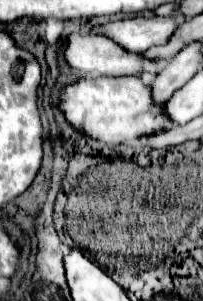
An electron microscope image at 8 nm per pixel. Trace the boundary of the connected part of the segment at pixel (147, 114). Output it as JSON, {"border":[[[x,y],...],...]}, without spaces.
{"border":[[[138,76],[120,78],[80,78],[74,84],[62,86],[58,108],[64,112],[72,128],[82,130],[92,140],[104,144],[120,144],[136,140],[138,136],[152,134],[164,128],[168,118],[150,98],[150,86]]]}

